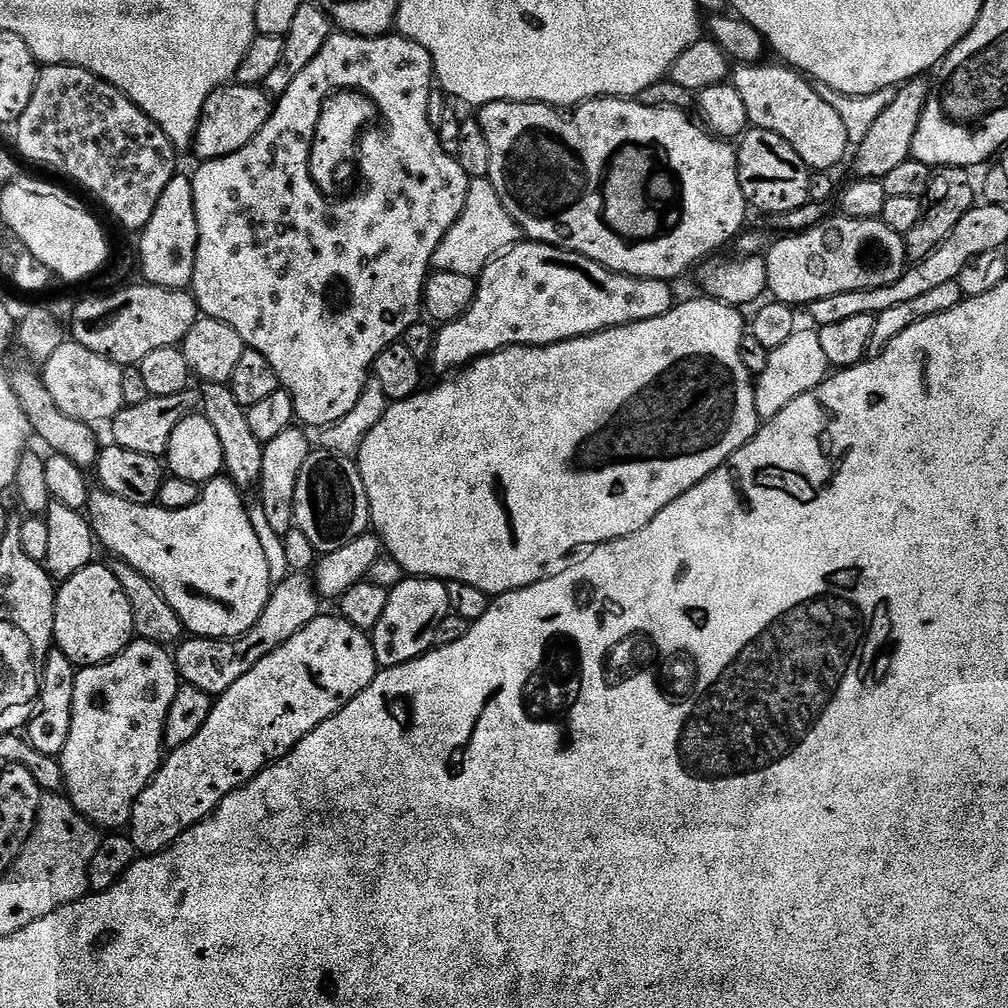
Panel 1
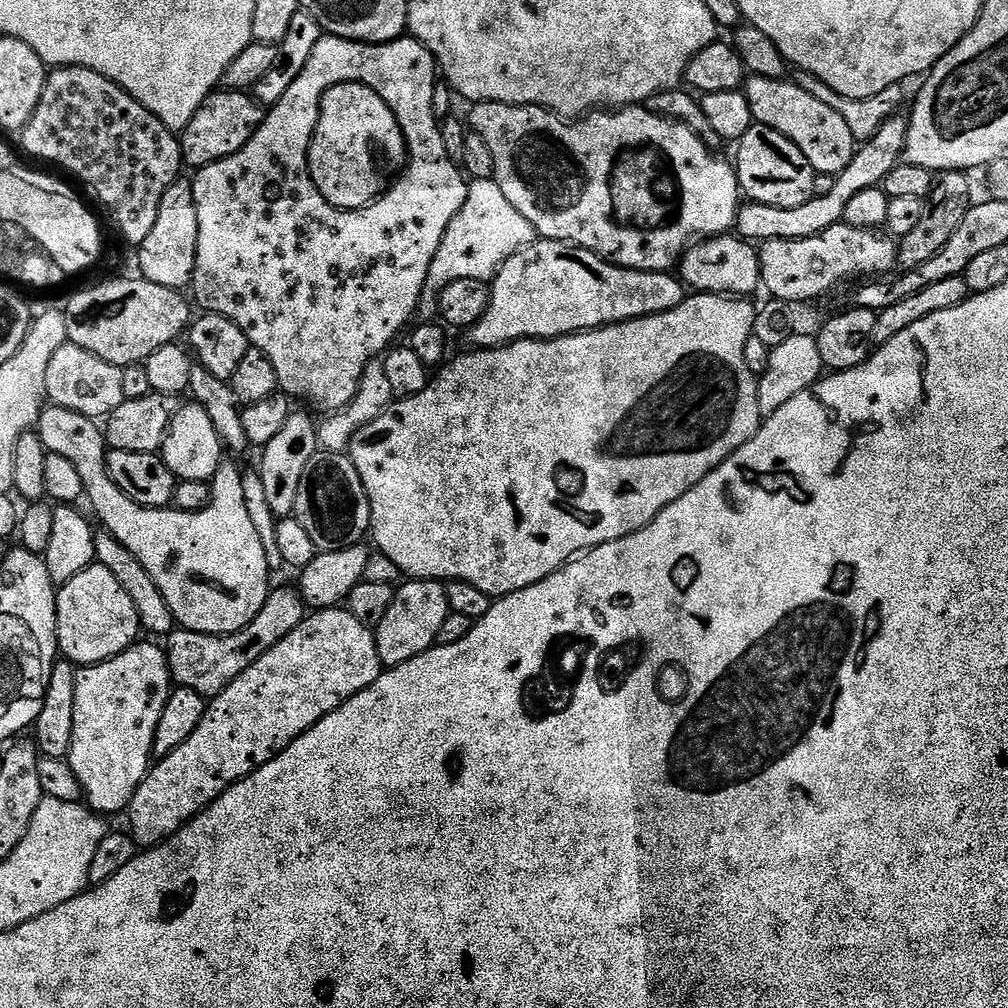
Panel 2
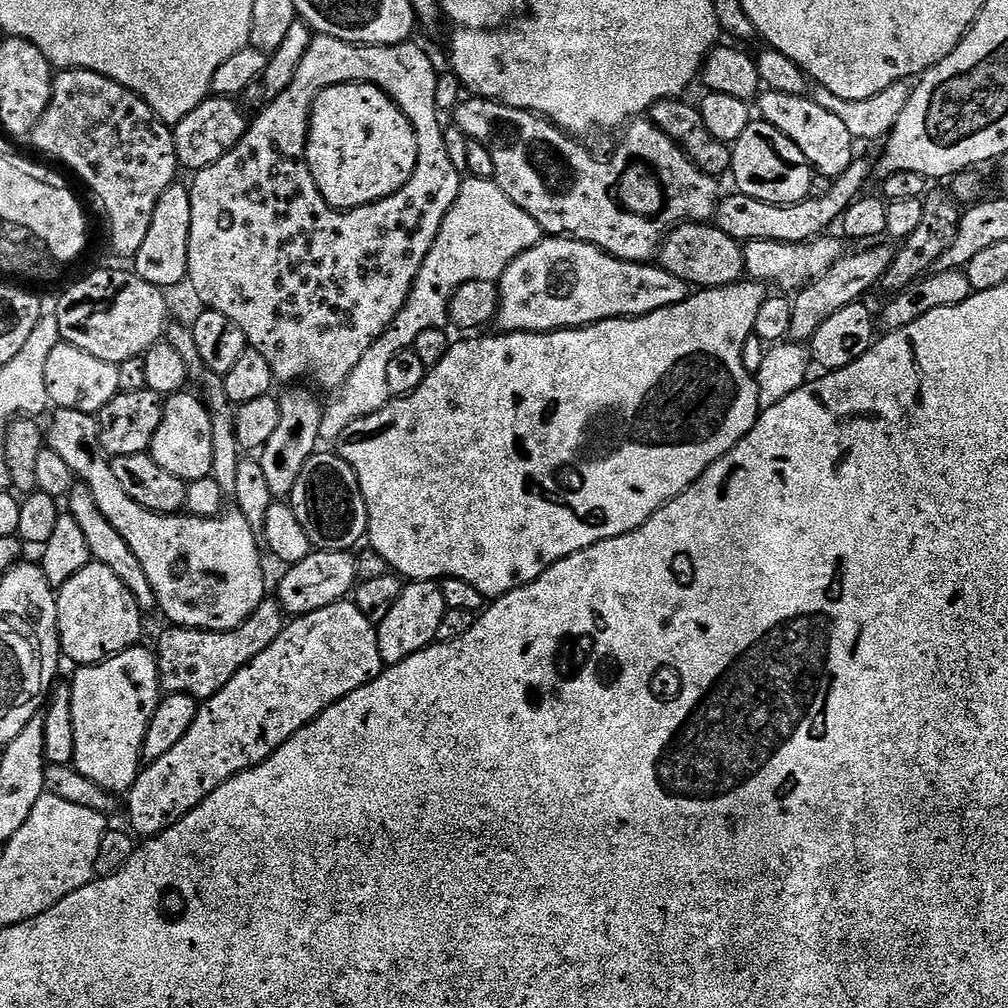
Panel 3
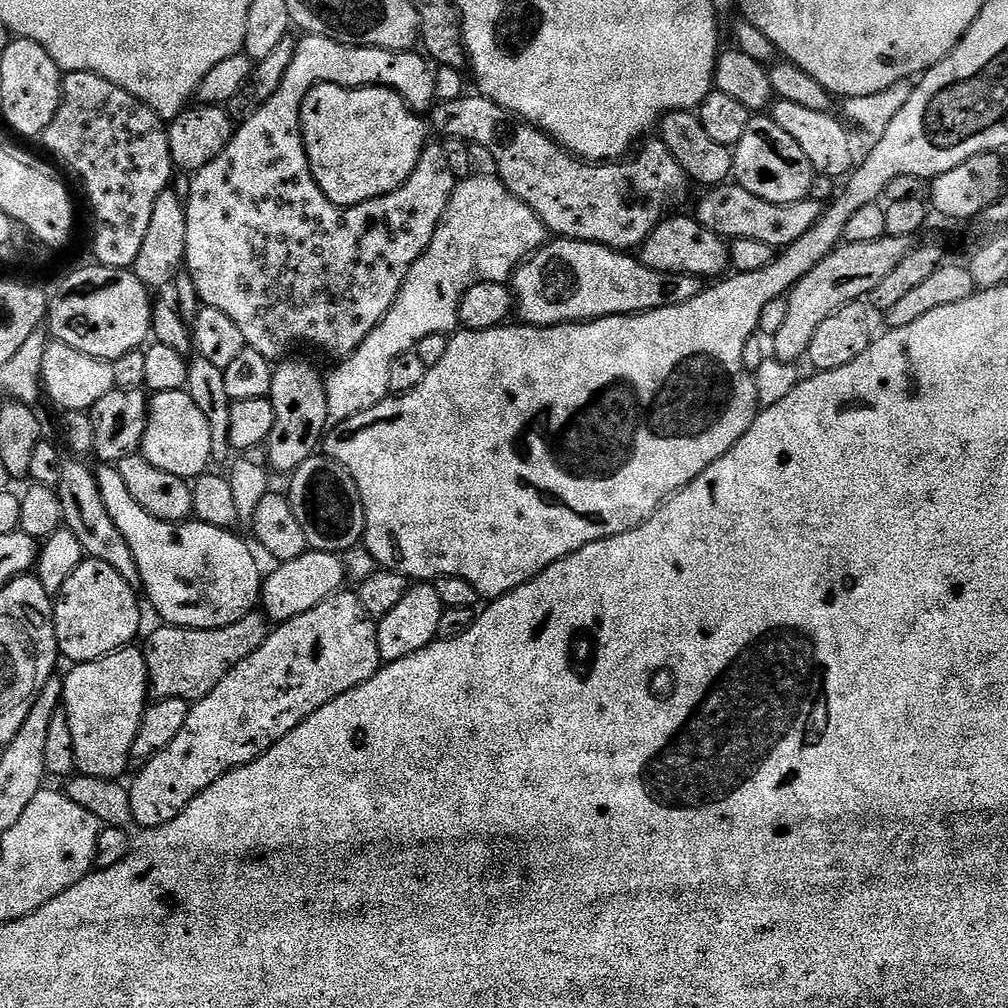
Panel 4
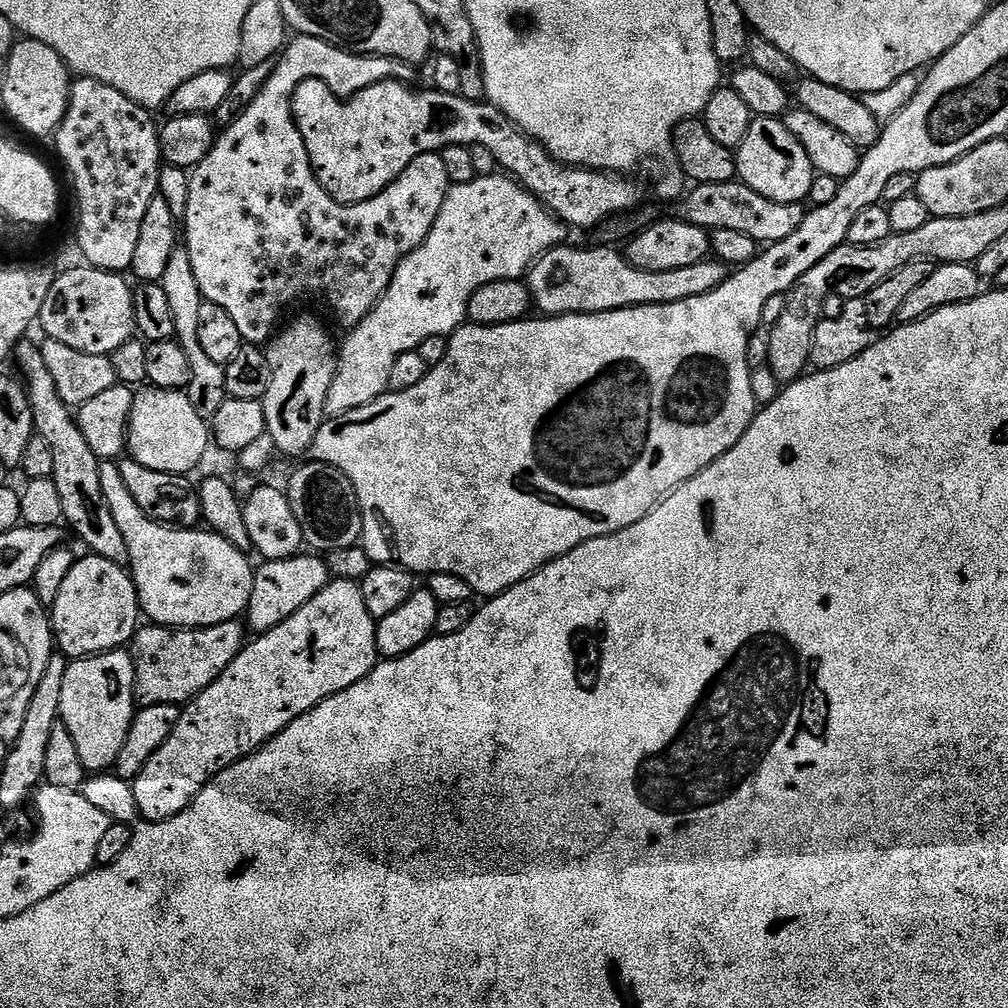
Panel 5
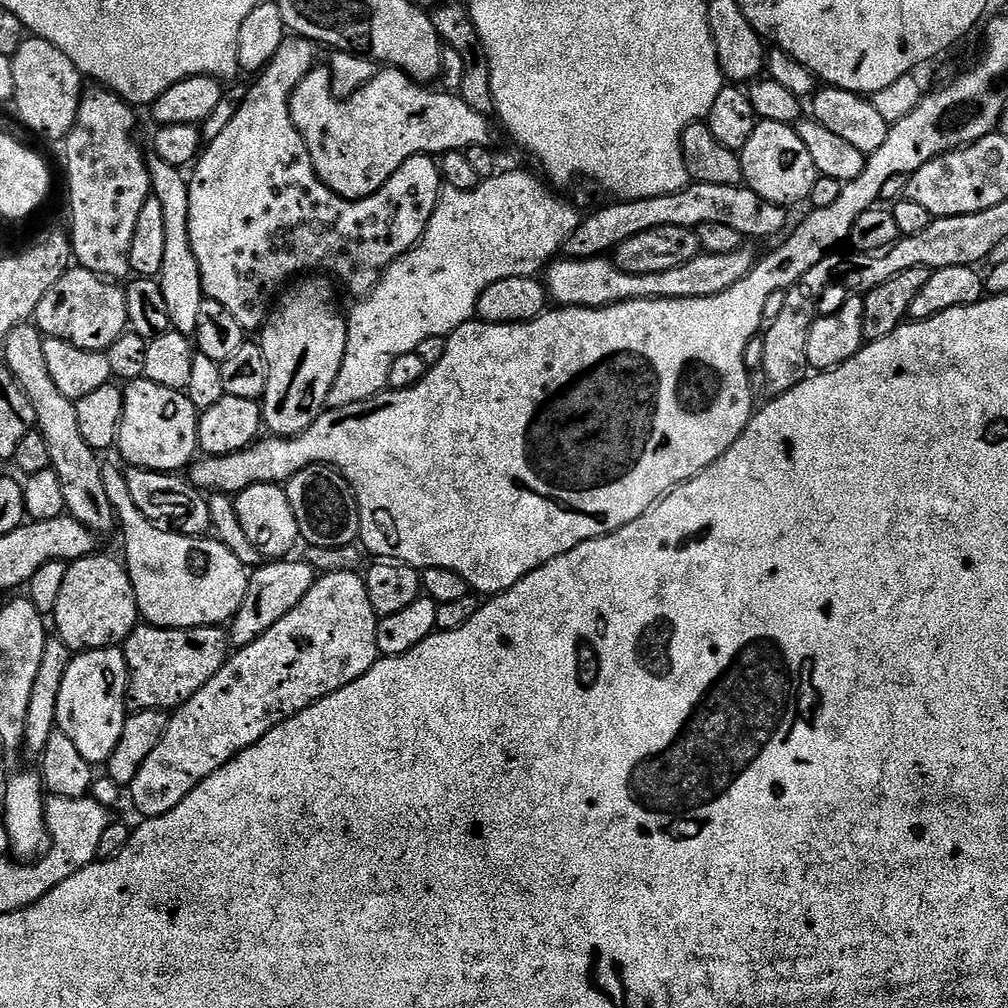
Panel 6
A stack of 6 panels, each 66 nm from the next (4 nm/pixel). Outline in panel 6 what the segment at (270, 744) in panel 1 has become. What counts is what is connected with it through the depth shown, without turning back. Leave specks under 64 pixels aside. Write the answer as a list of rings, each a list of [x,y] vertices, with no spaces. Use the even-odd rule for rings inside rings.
[[[354,572],[323,573],[314,586],[310,586],[310,594],[306,594],[306,598],[302,598],[286,618],[274,622],[274,626],[270,626],[262,638],[250,642],[250,646],[233,651],[222,670],[218,670],[218,674],[214,674],[214,678],[210,678],[194,698],[171,713],[162,742],[158,742],[150,758],[142,762],[138,778],[134,778],[130,785],[132,804],[141,812],[139,815],[147,818],[174,810],[174,806],[194,790],[194,786],[210,778],[214,770],[226,766],[226,762],[239,752],[254,746],[254,742],[274,730],[274,726],[334,694],[334,690],[342,690],[342,686],[350,686],[350,682],[362,678],[362,674],[366,674],[380,656],[376,645],[377,623],[378,617],[374,606],[370,606],[370,594],[366,594],[363,575]]]

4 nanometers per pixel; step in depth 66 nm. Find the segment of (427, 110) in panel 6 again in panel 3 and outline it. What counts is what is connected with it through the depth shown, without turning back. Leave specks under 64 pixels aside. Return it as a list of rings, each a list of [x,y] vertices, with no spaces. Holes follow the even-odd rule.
[[[339,84],[330,86],[318,94],[308,123],[308,143],[304,145],[304,160],[308,163],[314,186],[331,208],[347,210],[361,208],[379,200],[390,198],[414,174],[418,162],[418,138],[414,126],[402,114],[402,110],[381,88],[372,84]],[[464,98],[456,105],[454,115],[456,115],[456,120],[454,120],[455,127],[461,128],[471,143],[481,144],[490,150],[490,158],[494,158],[494,166],[496,167],[496,175],[494,177],[496,184],[515,204],[522,206],[522,210],[526,210],[526,214],[530,214],[530,218],[534,218],[534,222],[538,222],[541,233],[547,234],[552,238],[581,240],[587,244],[592,244],[596,248],[601,248],[603,252],[608,252],[619,260],[629,260],[635,264],[651,261],[659,253],[660,246],[664,242],[664,237],[668,233],[674,231],[679,224],[688,221],[711,221],[716,215],[716,206],[722,199],[722,191],[720,192],[719,186],[716,185],[719,184],[717,177],[707,176],[706,173],[700,172],[698,166],[694,166],[694,162],[690,162],[690,158],[686,158],[683,150],[673,140],[666,138],[666,134],[662,134],[662,130],[658,130],[658,126],[654,126],[651,120],[647,118],[633,119],[623,129],[622,135],[624,137],[621,138],[620,145],[613,150],[612,157],[603,164],[602,161],[595,160],[592,157],[591,150],[584,145],[587,143],[581,142],[577,137],[569,136],[568,133],[561,130],[552,121],[545,120],[543,116],[537,113],[529,112],[527,108],[511,108],[509,104],[501,104],[499,100]]]

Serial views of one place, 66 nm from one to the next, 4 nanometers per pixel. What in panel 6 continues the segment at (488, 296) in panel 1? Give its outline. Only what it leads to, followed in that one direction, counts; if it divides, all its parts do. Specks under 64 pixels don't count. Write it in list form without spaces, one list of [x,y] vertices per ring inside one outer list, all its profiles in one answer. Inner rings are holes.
[[[745,246],[734,250],[734,254],[710,254],[701,252],[690,258],[690,262],[674,266],[674,270],[658,270],[658,274],[626,274],[611,259],[595,256],[589,260],[574,260],[557,258],[547,265],[548,280],[546,287],[548,295],[557,305],[565,308],[608,308],[611,304],[621,304],[627,300],[685,300],[686,298],[710,298],[730,290],[756,265],[757,253],[752,253],[751,247]]]

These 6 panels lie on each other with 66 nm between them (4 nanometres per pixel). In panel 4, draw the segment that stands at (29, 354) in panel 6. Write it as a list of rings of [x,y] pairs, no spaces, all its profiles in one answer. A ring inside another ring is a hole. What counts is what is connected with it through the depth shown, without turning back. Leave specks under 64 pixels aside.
[[[65,459],[62,466],[62,478],[58,478],[55,487],[58,498],[62,502],[63,527],[69,528],[74,538],[82,542],[85,557],[98,562],[106,562],[106,566],[114,566],[114,570],[118,570],[118,574],[126,578],[128,585],[137,590],[142,589],[142,574],[138,574],[138,562],[134,562],[134,554],[126,538],[122,538],[118,526],[114,526],[114,518],[110,518],[106,510],[106,502],[102,502],[102,492],[98,490],[95,471],[91,467],[88,469],[80,461],[83,459],[72,459],[76,460]]]

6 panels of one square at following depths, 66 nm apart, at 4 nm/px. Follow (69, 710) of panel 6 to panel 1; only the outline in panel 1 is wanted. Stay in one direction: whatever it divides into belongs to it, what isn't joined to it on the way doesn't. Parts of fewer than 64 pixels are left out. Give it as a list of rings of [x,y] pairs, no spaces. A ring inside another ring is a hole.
[[[139,638],[133,639],[127,648],[122,649],[113,660],[107,660],[104,664],[95,664],[92,668],[80,668],[74,682],[74,710],[70,722],[70,742],[66,742],[66,750],[58,757],[62,770],[64,771],[64,788],[69,800],[74,807],[81,812],[92,824],[100,830],[120,830],[129,823],[132,818],[132,804],[146,790],[146,786],[154,778],[154,774],[162,763],[165,755],[164,727],[166,726],[166,714],[170,714],[170,702],[174,702],[174,694],[178,694],[182,681],[173,653],[165,645],[146,642]]]

